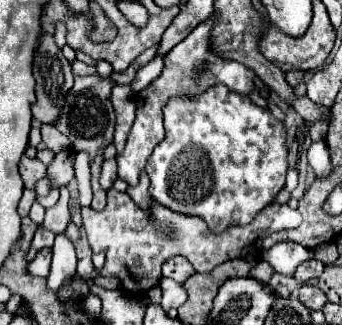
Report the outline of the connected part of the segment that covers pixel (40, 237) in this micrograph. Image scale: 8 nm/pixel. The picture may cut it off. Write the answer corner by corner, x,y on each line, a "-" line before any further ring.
41,225
41,227
35,231
35,237
33,237
31,247
33,247
33,251
39,251
39,249
43,249
43,247
51,247
51,245
53,245
53,239
55,239
55,233
49,231
49,229
45,229
45,227

